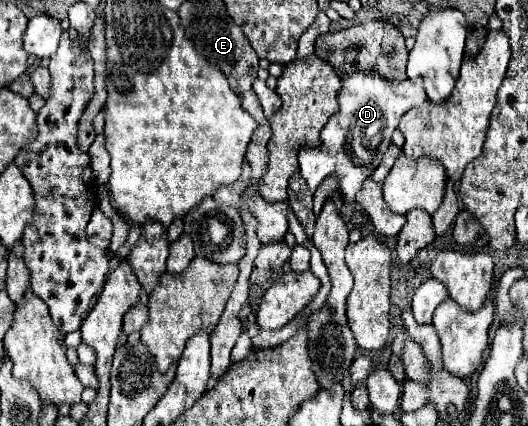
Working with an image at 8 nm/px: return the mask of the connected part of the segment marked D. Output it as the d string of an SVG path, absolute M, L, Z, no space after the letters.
M356 72L342 80L342 90L338 96L340 112L330 118L330 122L322 128L320 148L302 148L298 152L300 174L306 180L310 192L322 184L324 178L336 176L340 194L344 204L352 204L356 194L362 190L366 178L378 168L384 152L392 144L392 132L398 128L400 118L416 106L428 102L428 96L422 84L414 84L404 80L402 84L390 84L390 80L382 80L376 72Z

